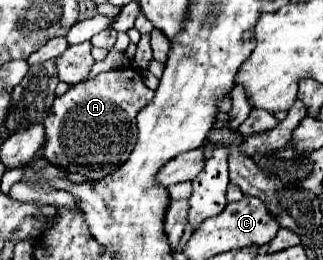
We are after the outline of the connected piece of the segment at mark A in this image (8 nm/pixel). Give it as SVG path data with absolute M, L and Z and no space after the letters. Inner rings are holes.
M131 68L101 72L89 82L71 86L63 96L55 98L45 118L47 142L43 158L59 170L77 172L89 180L101 180L127 160L137 140L135 116L153 96L153 90L143 84L141 72Z

